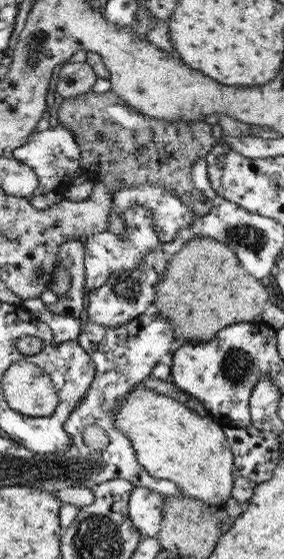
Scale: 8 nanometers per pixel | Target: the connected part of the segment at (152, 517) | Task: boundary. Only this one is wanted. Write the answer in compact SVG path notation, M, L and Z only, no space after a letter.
M136 487L130 497L130 518L142 539L156 538L162 530L166 496L148 487Z

